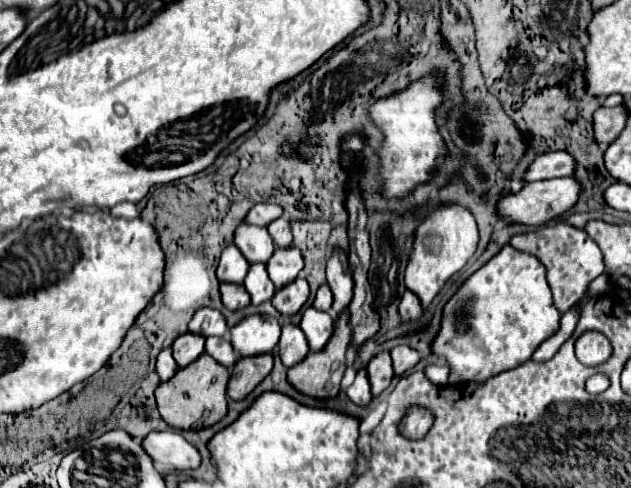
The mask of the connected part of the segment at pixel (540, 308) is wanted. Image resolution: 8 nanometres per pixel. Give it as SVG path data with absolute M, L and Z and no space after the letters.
M506 244L444 304L440 330L430 348L448 362L448 386L484 382L530 360L534 350L558 330L558 322L560 312L552 306L544 266L532 254Z

